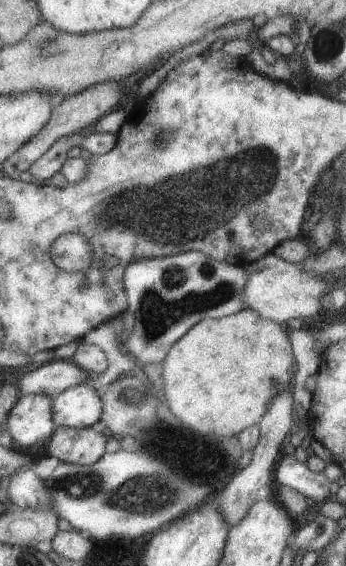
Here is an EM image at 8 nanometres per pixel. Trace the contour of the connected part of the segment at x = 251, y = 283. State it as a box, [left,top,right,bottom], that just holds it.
[242,253,330,324]

